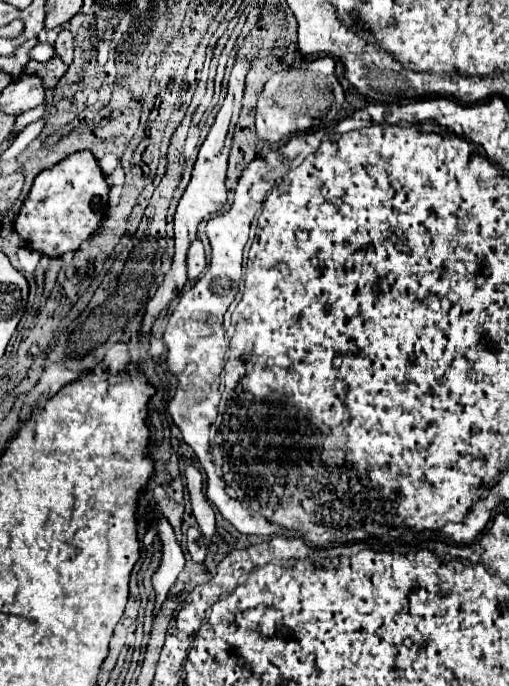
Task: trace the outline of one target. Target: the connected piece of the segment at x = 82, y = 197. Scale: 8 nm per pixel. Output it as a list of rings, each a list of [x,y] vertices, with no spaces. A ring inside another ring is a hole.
[[[89,151],[75,153],[35,177],[27,199],[13,221],[13,229],[25,247],[47,257],[61,257],[67,251],[79,249],[79,245],[99,227],[105,215],[107,195],[109,185],[97,159]]]

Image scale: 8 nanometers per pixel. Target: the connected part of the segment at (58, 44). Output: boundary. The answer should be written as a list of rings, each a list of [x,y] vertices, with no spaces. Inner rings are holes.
[[[63,29],[57,37],[57,41],[53,43],[53,49],[63,59],[65,65],[71,65],[71,61],[73,61],[73,35]]]

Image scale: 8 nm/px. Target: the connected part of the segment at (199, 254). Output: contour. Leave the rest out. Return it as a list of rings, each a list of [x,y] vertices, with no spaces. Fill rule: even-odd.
[[[199,239],[193,241],[193,245],[189,247],[187,253],[187,269],[189,269],[189,279],[197,279],[203,269],[205,269],[205,251],[203,251],[203,243]]]

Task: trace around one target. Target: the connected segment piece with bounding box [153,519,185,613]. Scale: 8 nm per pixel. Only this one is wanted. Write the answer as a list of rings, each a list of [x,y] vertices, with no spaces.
[[[159,519],[157,523],[159,523],[159,537],[163,541],[163,561],[153,575],[153,587],[157,591],[157,603],[155,603],[153,613],[157,613],[161,609],[165,597],[167,597],[167,591],[177,581],[177,577],[183,571],[183,565],[185,565],[183,551],[179,547],[179,543],[175,541],[171,525],[165,519]]]

